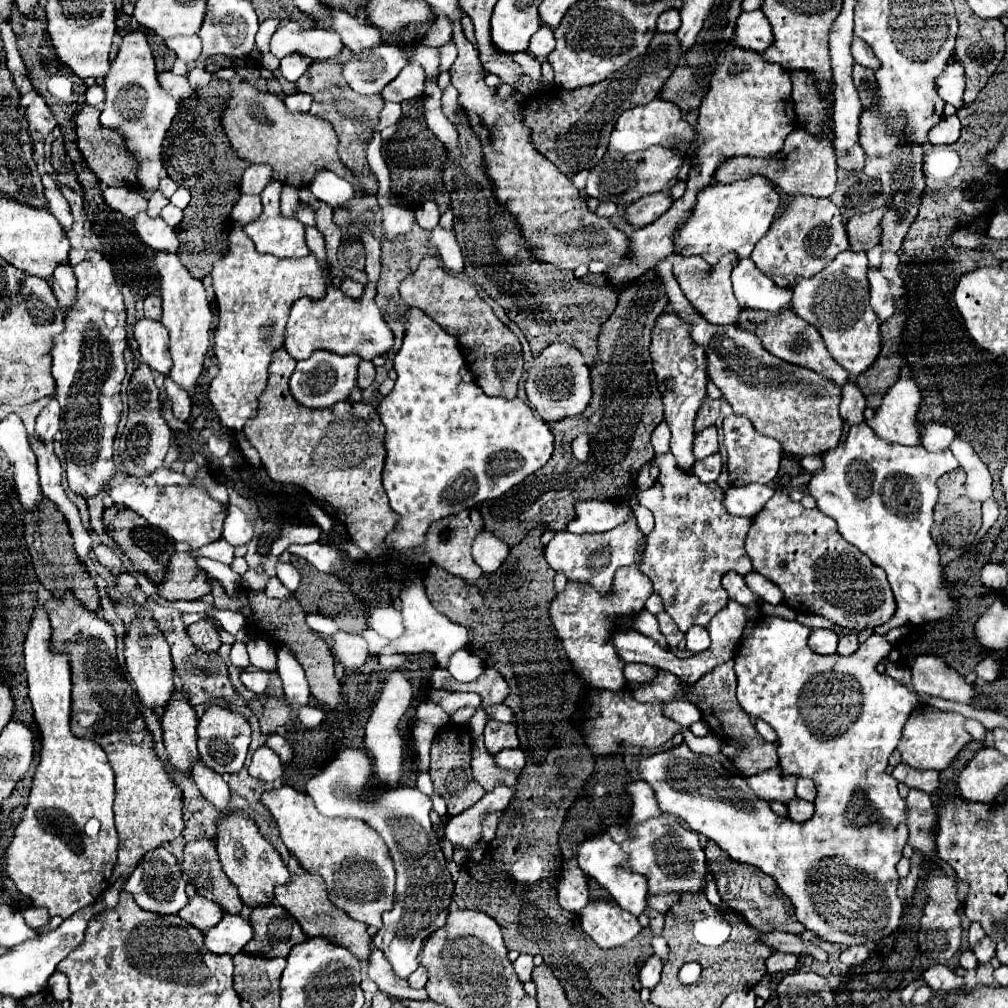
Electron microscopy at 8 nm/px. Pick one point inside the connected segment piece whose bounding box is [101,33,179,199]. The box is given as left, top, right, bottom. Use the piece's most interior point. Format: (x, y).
(136, 106)

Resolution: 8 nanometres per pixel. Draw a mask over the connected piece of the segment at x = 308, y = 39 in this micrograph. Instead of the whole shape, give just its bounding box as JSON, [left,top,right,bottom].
[271,21,343,59]

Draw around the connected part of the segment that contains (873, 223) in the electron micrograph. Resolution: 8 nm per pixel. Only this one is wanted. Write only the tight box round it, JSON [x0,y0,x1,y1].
[847,207,885,251]

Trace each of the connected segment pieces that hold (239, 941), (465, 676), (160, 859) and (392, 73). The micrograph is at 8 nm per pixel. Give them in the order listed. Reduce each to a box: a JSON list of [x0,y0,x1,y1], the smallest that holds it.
[[203,915,253,955],[447,651,485,681],[123,845,187,915],[343,43,407,95]]

